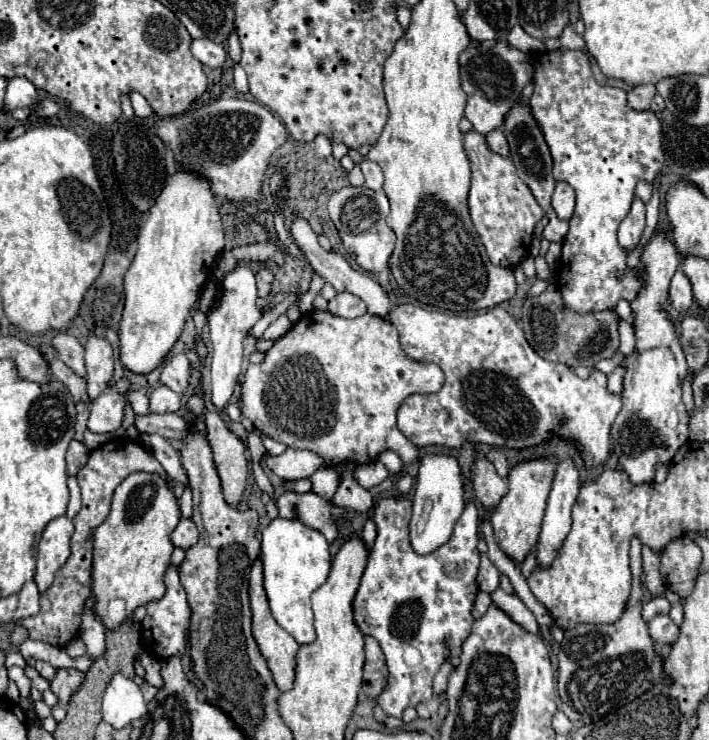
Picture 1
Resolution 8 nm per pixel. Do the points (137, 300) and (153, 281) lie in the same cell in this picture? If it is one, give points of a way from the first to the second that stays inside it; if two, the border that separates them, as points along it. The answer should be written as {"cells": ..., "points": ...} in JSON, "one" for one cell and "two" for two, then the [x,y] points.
{"cells":"one","points":[[141,294]]}

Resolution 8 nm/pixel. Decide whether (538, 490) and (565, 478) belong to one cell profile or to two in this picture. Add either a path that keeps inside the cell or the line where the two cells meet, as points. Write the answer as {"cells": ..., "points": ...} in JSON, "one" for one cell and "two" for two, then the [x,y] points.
{"cells":"two","points":[[535,548],[541,535],[543,518],[547,509],[547,500],[551,493],[551,486],[555,479],[558,463]]}

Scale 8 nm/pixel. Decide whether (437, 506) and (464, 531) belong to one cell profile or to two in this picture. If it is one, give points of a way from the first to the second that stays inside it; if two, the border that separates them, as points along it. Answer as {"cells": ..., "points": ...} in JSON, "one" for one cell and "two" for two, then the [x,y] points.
{"cells":"two","points":[[430,554],[438,550],[449,540],[453,533],[453,528],[461,517],[466,505]]}

